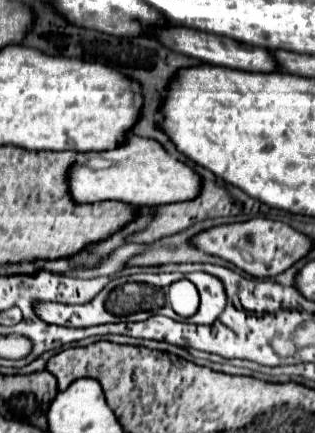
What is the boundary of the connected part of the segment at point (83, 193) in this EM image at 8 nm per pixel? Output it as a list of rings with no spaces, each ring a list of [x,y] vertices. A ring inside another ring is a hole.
[[[137,135],[125,137],[121,145],[109,151],[99,153],[103,159],[113,161],[115,165],[107,169],[69,169],[67,171],[67,187],[69,195],[75,203],[95,203],[95,201],[123,201],[135,207],[153,207],[153,205],[165,205],[165,203],[177,203],[177,201],[189,201],[189,197],[197,195],[199,175],[187,167],[185,163],[179,163],[169,157],[169,153],[153,139],[143,139]]]

